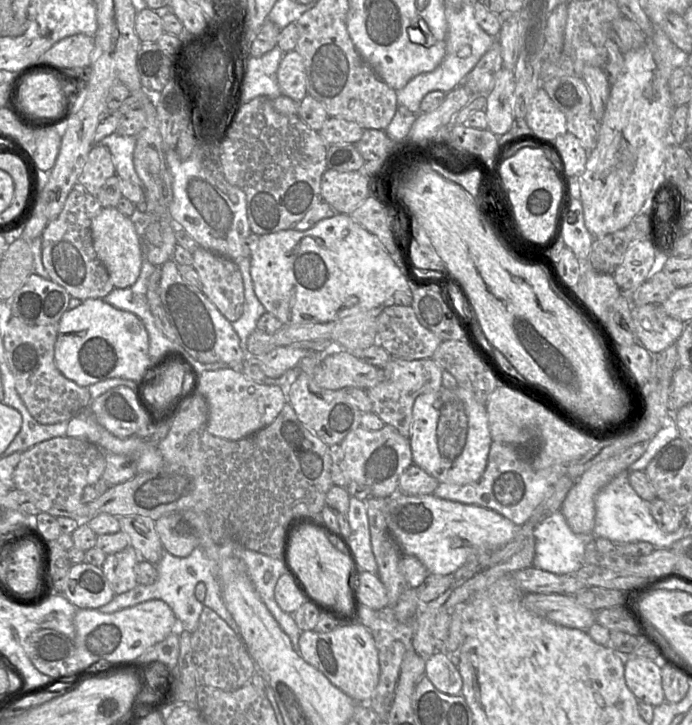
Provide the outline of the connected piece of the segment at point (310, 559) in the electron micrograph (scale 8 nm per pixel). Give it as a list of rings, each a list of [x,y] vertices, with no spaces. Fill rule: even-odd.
[[[304,525],[292,535],[288,554],[293,571],[304,584],[309,596],[320,606],[329,609],[342,620],[354,615],[355,603],[351,591],[352,566],[349,558],[337,550],[319,529]]]

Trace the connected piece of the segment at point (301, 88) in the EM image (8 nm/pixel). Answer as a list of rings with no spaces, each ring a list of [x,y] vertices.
[[[295,49],[283,55],[277,70],[277,80],[282,95],[296,102],[301,102],[307,95],[303,59]]]

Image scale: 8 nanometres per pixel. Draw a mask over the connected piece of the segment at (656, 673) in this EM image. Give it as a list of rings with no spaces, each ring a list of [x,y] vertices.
[[[623,657],[625,682],[638,703],[640,701],[657,706],[665,702],[661,668],[658,664],[650,659]]]

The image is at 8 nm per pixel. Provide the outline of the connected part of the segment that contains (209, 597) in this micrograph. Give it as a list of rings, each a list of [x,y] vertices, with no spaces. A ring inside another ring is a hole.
[[[196,547],[189,556],[184,558],[176,557],[164,549],[160,561],[154,565],[157,568],[158,577],[153,584],[138,584],[135,588],[125,593],[115,595],[108,604],[101,606],[98,610],[102,613],[113,613],[145,601],[162,600],[169,605],[175,614],[179,623],[179,630],[193,633],[197,628],[201,612],[207,607],[218,614],[240,637],[239,627],[228,611],[222,596],[218,566],[215,561],[205,555],[201,547]],[[198,583],[204,583],[206,587],[206,594],[202,601],[198,600],[195,595]]]

